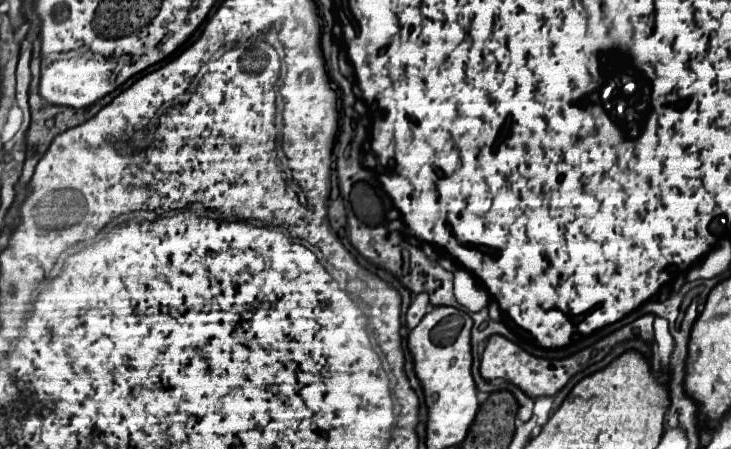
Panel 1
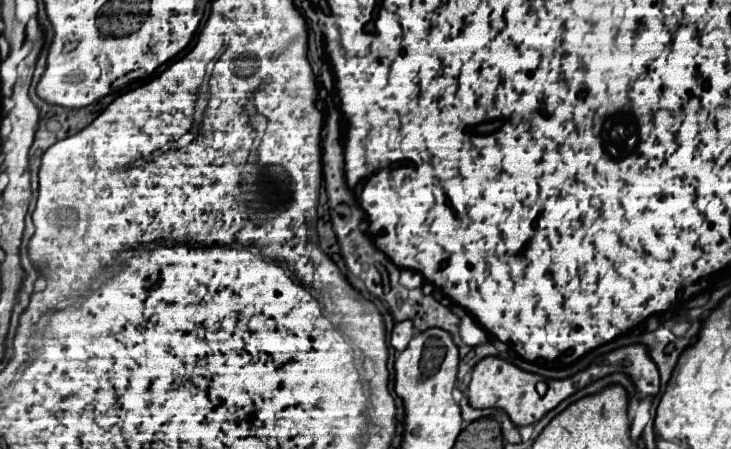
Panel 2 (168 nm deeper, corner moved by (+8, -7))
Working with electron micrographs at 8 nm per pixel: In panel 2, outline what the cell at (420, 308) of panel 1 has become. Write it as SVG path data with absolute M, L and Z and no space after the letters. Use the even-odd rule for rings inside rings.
M411 319L401 321L401 323L395 323L393 333L391 333L391 345L393 345L397 351L403 351L413 335L415 335L415 329L413 329L413 321L411 321Z

